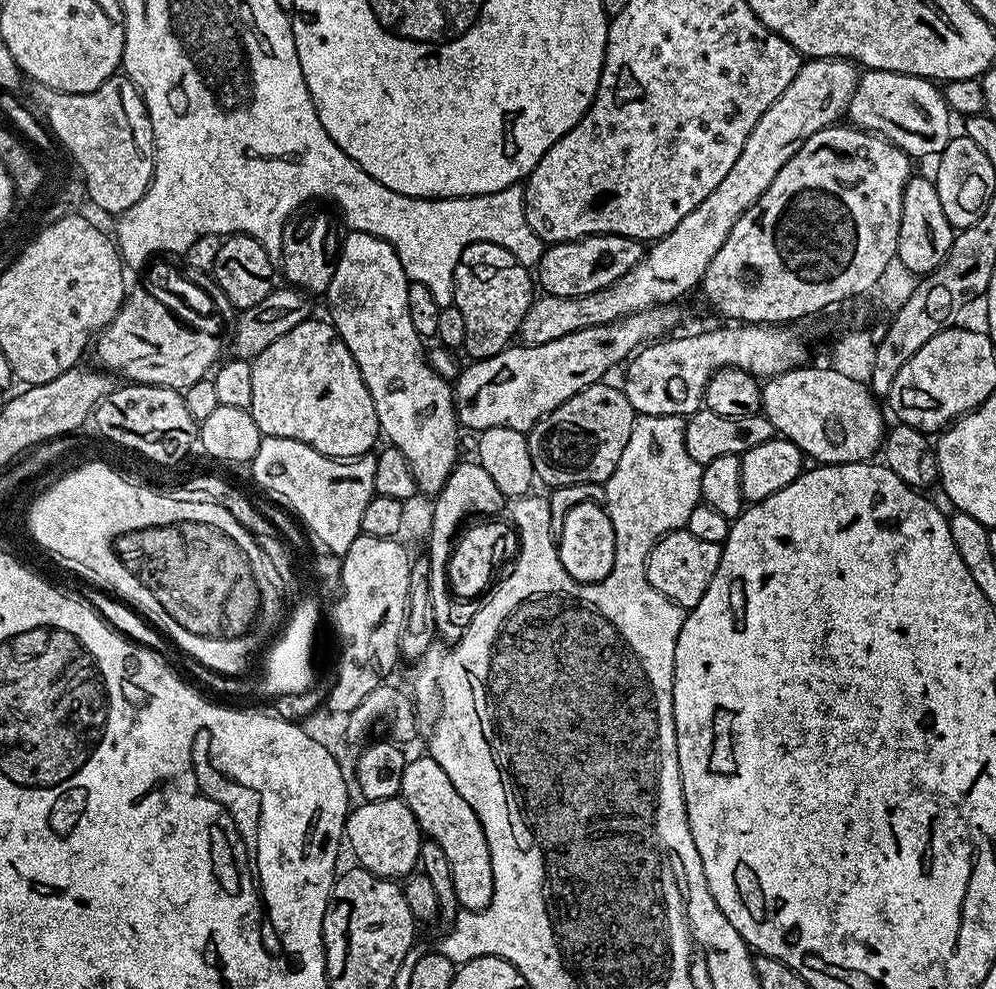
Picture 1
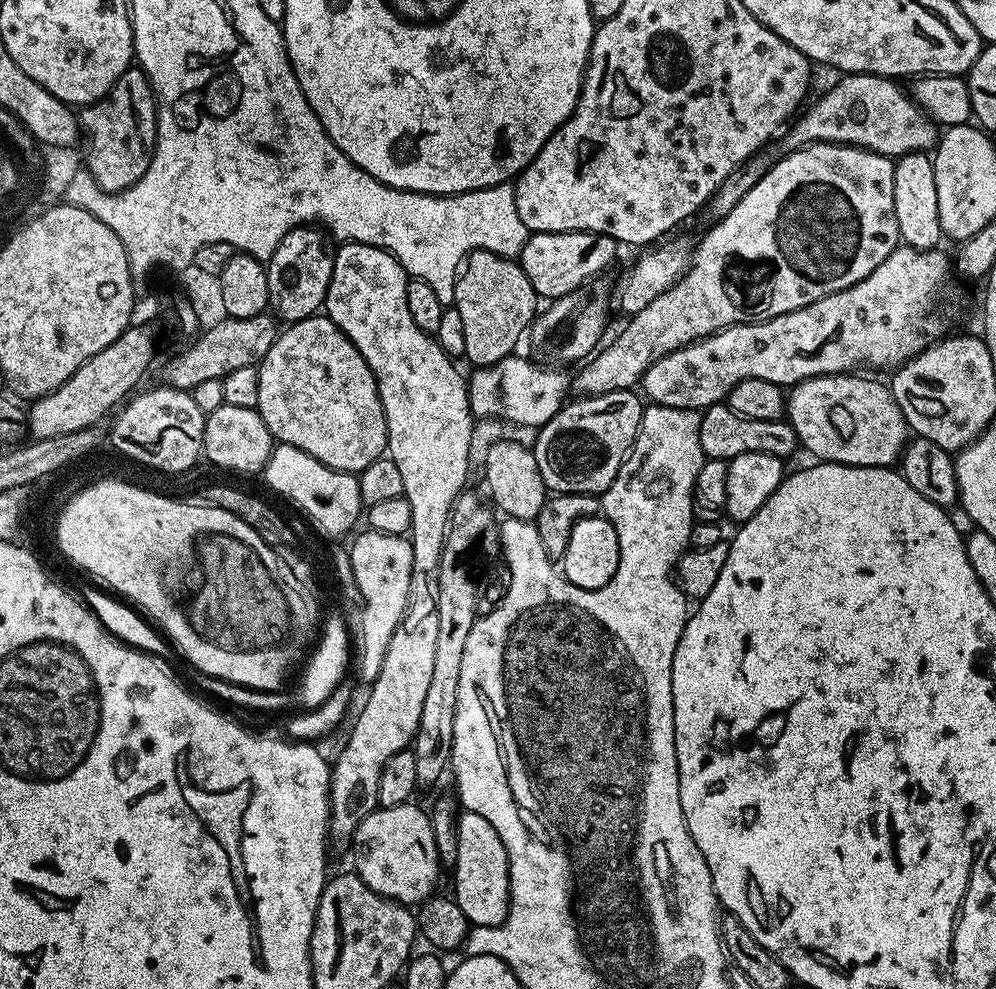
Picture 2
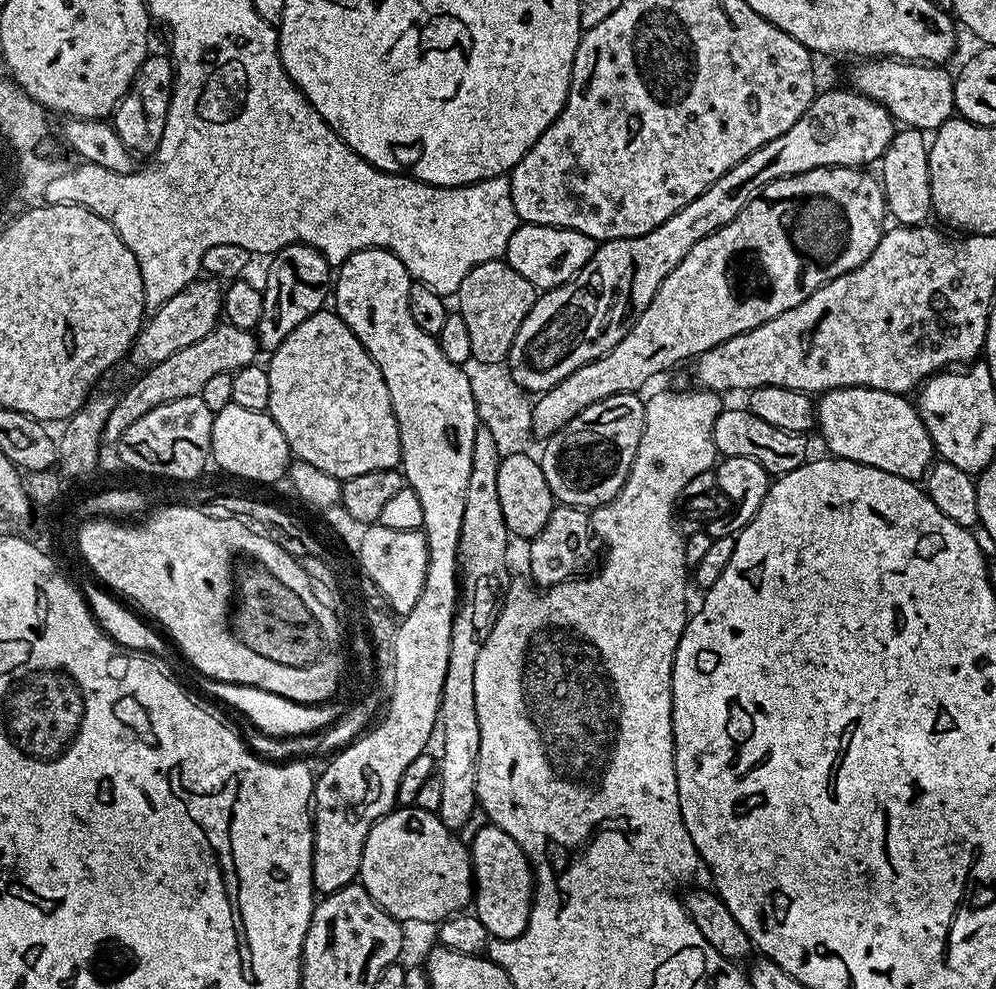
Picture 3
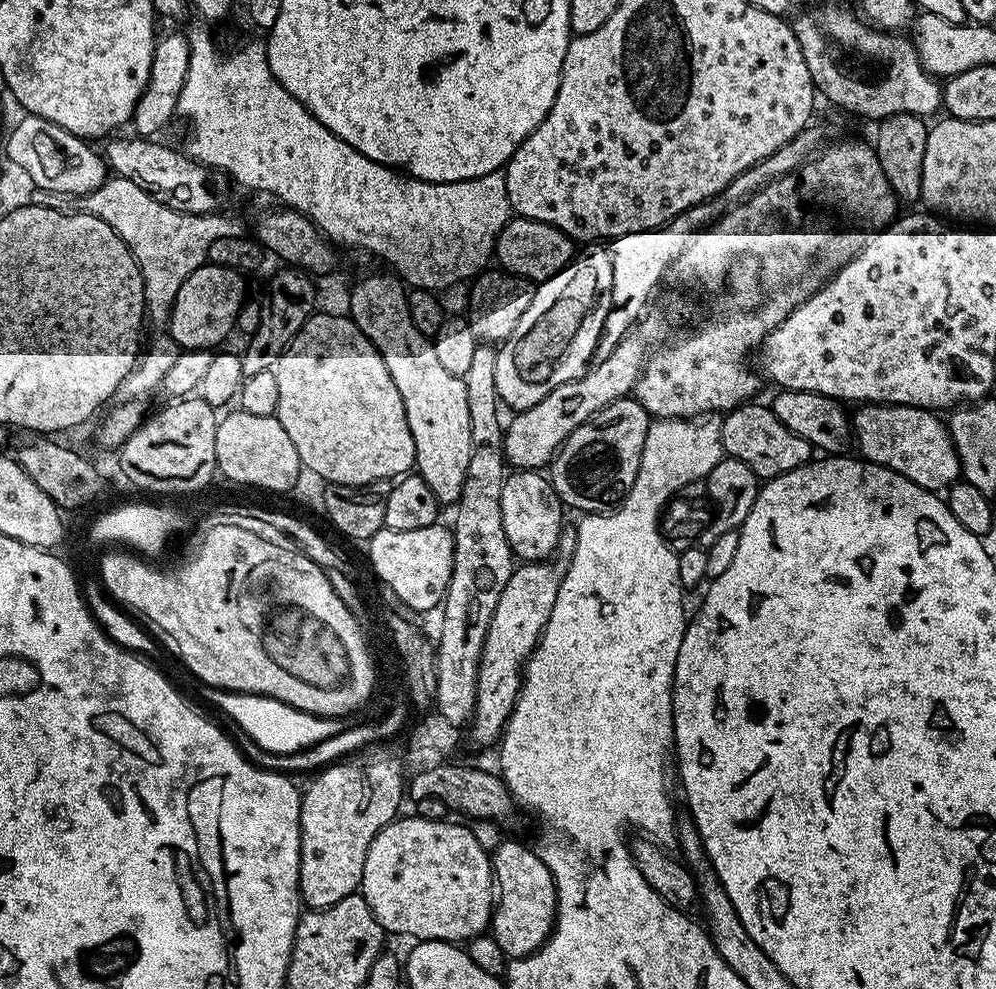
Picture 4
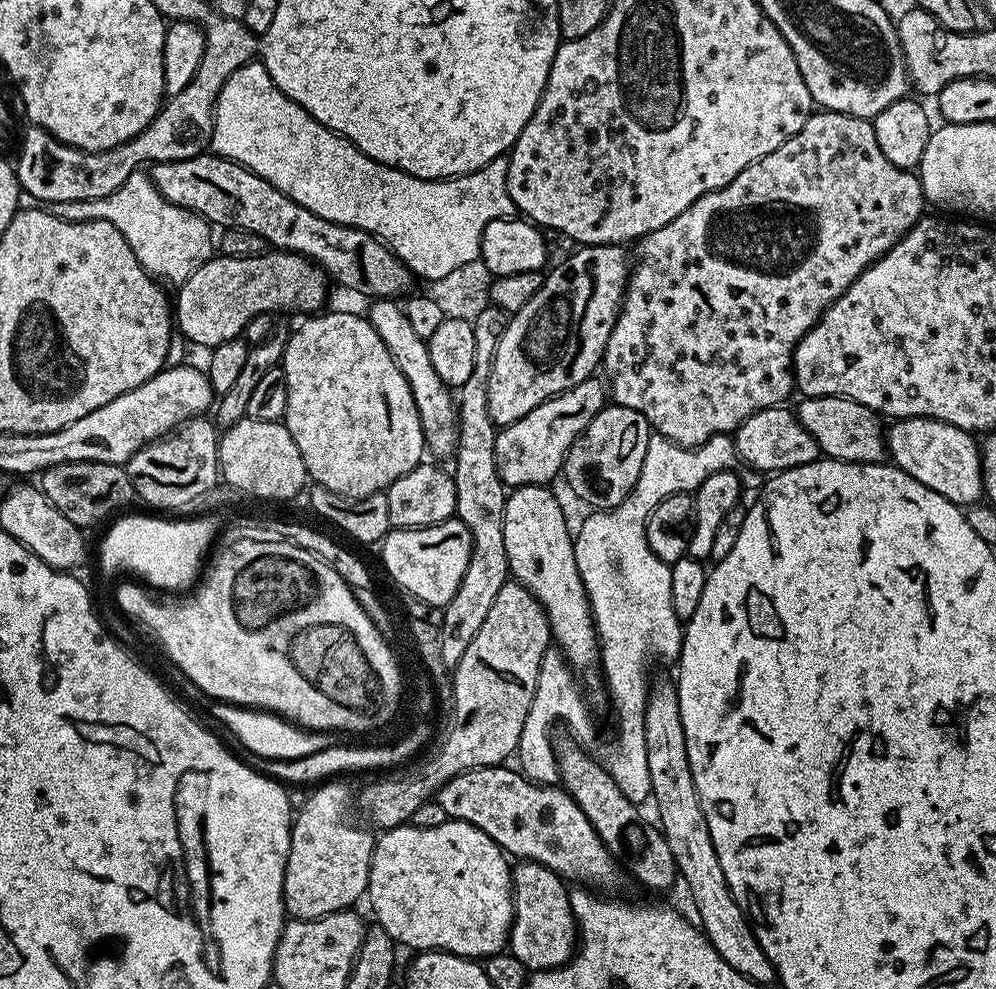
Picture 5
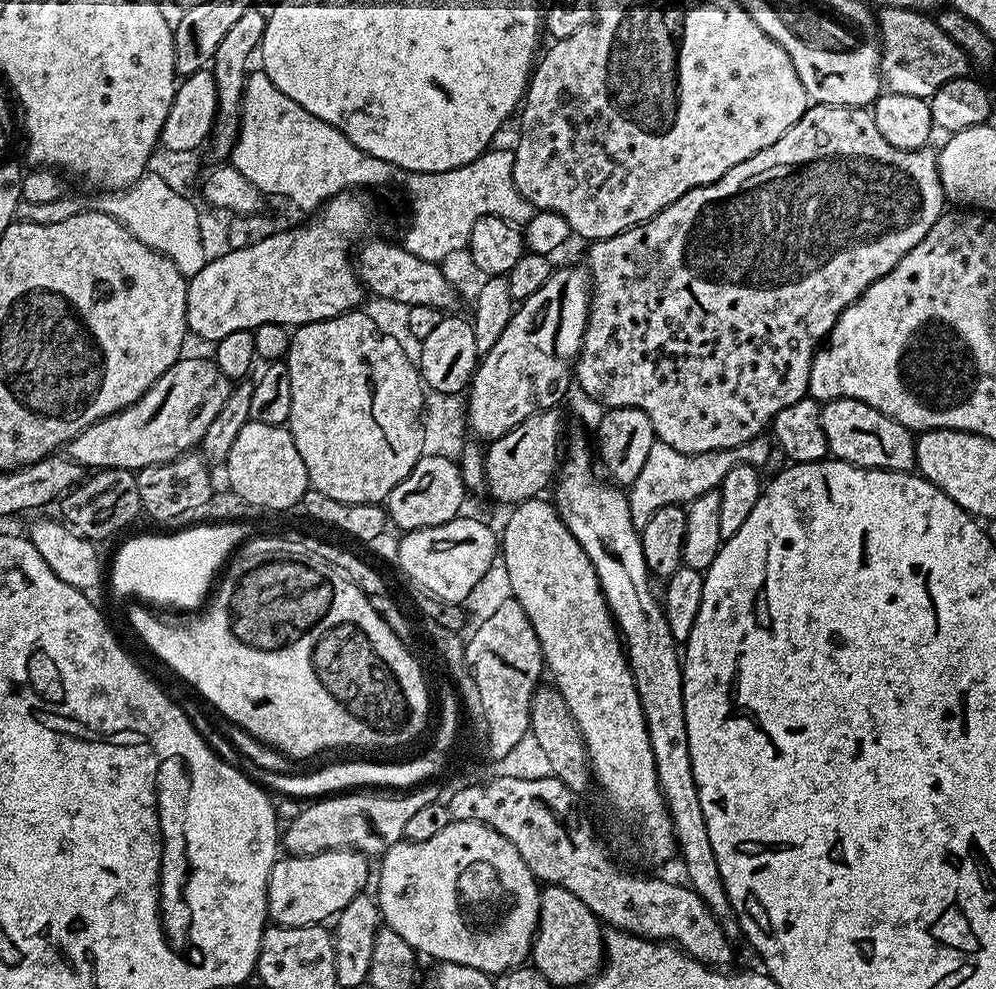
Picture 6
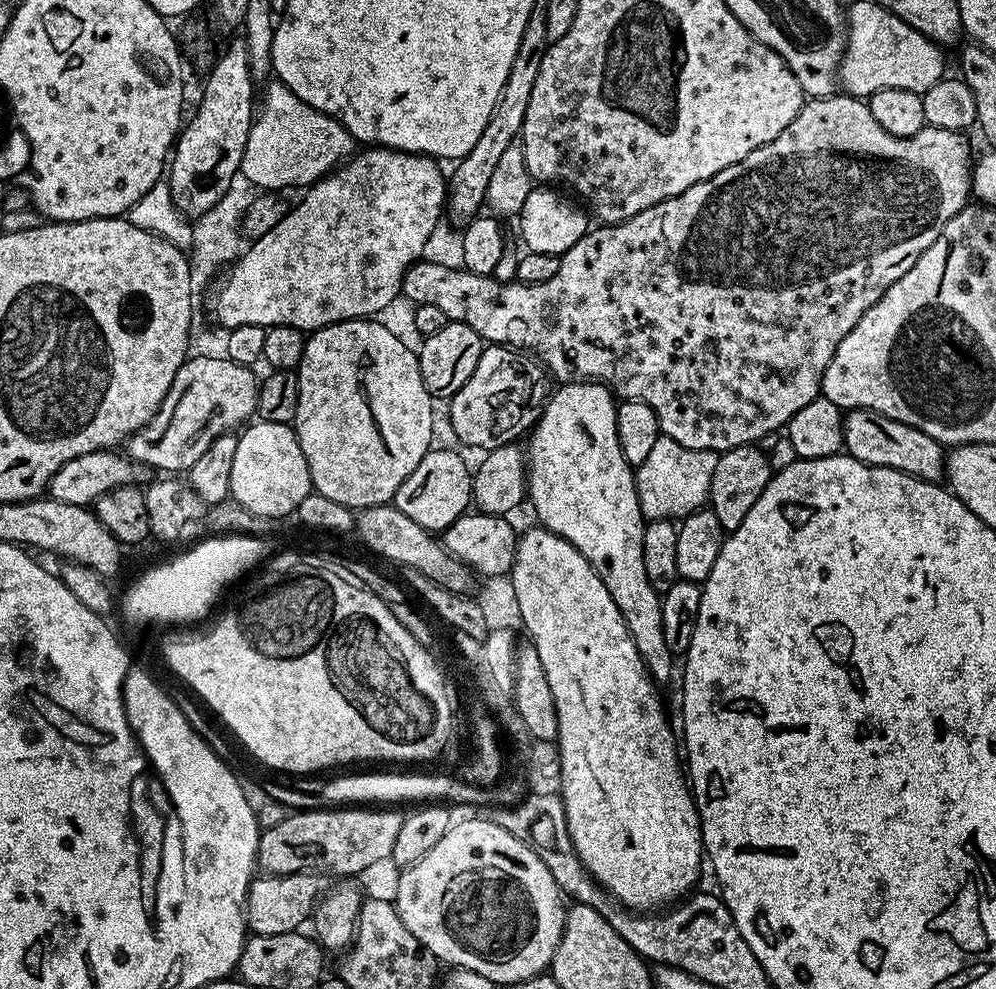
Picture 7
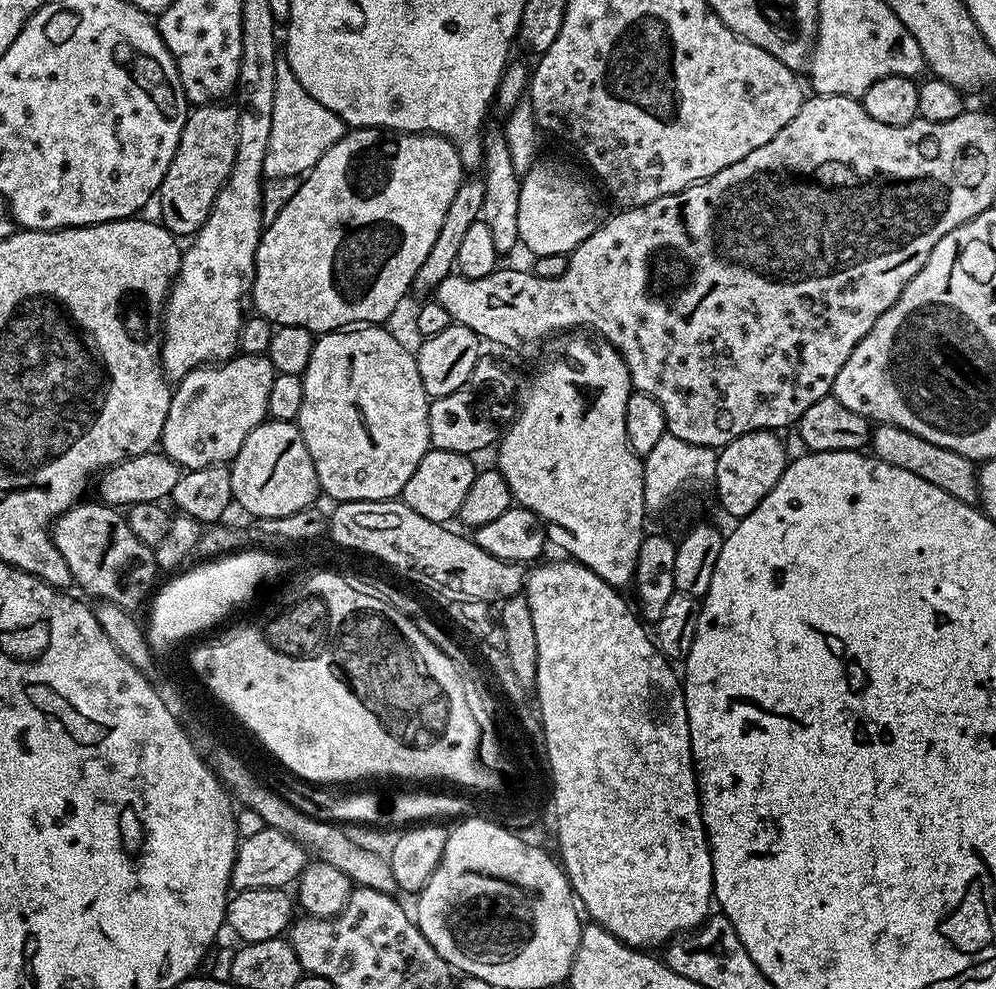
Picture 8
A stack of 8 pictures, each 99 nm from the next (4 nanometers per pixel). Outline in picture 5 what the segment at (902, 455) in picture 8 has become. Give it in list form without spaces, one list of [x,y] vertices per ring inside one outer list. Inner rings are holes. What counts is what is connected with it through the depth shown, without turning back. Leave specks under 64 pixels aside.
[[[810,396],[799,401],[800,405],[795,405],[794,411],[796,417],[800,419],[802,422],[802,426],[804,429],[810,433],[810,435],[814,438],[814,442],[818,442],[818,446],[820,447],[821,453],[825,457],[831,458],[833,460],[845,460],[846,462],[850,462],[851,464],[879,464],[881,461],[885,459],[886,456],[886,428],[885,425],[880,425],[882,423],[881,417],[873,410],[873,408],[867,408],[865,404],[862,402],[854,402],[850,398],[846,398],[845,396]]]

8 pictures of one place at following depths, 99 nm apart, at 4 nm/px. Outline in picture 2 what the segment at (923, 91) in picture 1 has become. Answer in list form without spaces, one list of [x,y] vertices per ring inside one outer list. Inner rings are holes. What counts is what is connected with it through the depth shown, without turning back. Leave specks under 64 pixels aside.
[[[853,72],[839,77],[840,81],[825,96],[820,96],[812,105],[803,109],[804,116],[799,115],[787,129],[785,149],[805,148],[807,144],[852,144],[855,148],[865,148],[883,156],[899,158],[910,152],[922,152],[931,149],[938,140],[938,125],[917,106],[907,91],[899,88],[895,79],[887,76],[871,76],[868,72]]]

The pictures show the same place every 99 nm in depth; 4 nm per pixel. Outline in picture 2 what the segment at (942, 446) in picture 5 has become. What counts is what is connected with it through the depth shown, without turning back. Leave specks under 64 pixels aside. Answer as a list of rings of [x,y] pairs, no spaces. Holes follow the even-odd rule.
[[[841,374],[838,376],[815,376],[809,380],[803,380],[801,384],[795,385],[787,393],[786,396],[786,419],[792,425],[792,429],[796,432],[796,439],[808,452],[813,452],[813,457],[819,458],[824,462],[831,462],[834,464],[853,464],[859,468],[887,468],[895,465],[899,461],[905,444],[910,439],[910,429],[906,418],[903,417],[902,410],[899,409],[895,398],[892,397],[892,392],[887,383],[879,384],[876,380],[867,380],[866,377],[860,376],[864,374]]]

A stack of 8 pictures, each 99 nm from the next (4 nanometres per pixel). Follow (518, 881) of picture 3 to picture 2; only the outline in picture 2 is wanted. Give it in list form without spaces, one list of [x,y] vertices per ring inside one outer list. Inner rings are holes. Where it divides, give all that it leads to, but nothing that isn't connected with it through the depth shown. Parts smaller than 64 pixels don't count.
[[[461,811],[456,822],[456,892],[454,899],[469,925],[494,926],[501,924],[508,913],[508,855],[498,838],[498,830],[482,818],[482,814]]]

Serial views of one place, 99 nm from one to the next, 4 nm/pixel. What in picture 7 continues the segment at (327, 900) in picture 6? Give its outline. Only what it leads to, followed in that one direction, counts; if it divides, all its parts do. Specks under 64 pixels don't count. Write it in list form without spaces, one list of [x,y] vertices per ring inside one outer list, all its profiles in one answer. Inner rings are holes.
[[[315,871],[299,872],[289,876],[257,875],[248,888],[248,897],[244,903],[247,931],[258,936],[286,934],[304,926],[300,924],[307,925],[312,915],[312,909],[316,907],[316,901],[321,899],[322,893],[325,891],[324,880],[320,876],[323,875],[317,874]]]

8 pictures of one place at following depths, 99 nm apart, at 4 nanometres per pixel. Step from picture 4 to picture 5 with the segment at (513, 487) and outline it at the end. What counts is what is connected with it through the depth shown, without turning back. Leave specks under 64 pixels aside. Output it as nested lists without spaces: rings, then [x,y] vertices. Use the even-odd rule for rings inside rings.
[[[535,484],[508,492],[504,519],[508,570],[511,579],[536,596],[544,607],[555,647],[569,665],[576,670],[597,667],[600,641],[592,619],[592,607],[578,574],[578,562],[574,558],[574,532],[571,527],[568,529],[564,508],[552,497],[552,490],[543,484]]]

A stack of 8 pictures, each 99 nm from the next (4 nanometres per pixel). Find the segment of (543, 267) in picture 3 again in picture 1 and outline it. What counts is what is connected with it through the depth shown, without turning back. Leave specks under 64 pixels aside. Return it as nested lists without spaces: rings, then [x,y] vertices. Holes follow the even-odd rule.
[[[586,236],[545,247],[538,265],[538,284],[550,296],[585,296],[626,275],[644,257],[645,245],[629,236]]]

